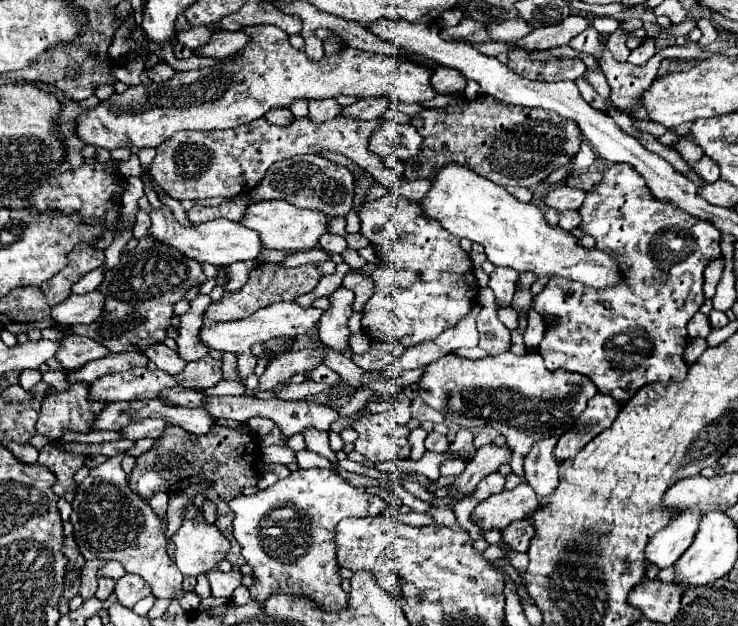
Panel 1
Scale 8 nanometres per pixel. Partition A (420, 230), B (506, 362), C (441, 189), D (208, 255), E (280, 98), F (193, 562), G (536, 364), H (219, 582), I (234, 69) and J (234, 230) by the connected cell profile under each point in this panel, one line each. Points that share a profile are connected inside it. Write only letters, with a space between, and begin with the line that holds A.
A
B G
C
D J
E I
F
H

